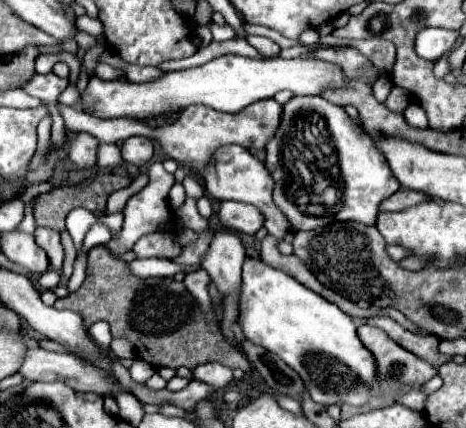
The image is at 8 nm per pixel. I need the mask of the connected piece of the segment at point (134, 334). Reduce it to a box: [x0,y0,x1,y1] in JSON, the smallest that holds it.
[55,248,251,372]

